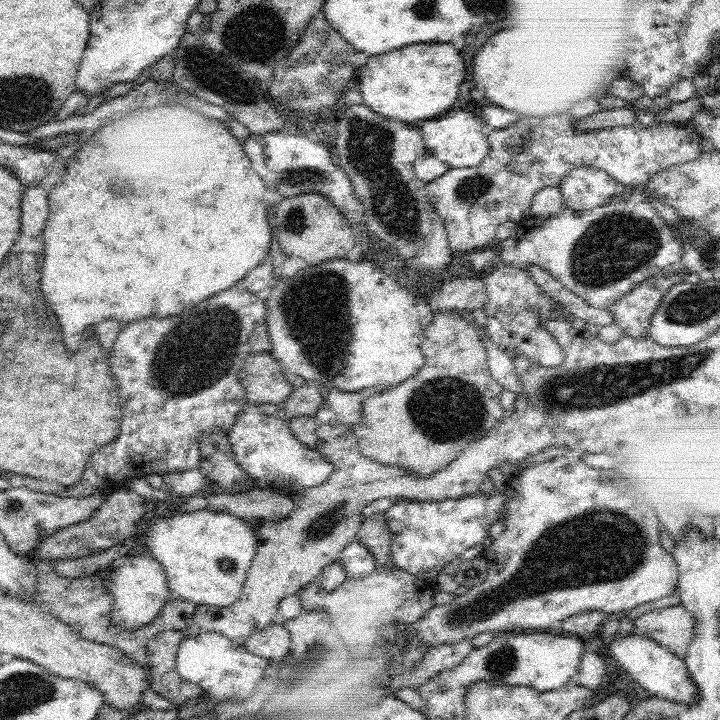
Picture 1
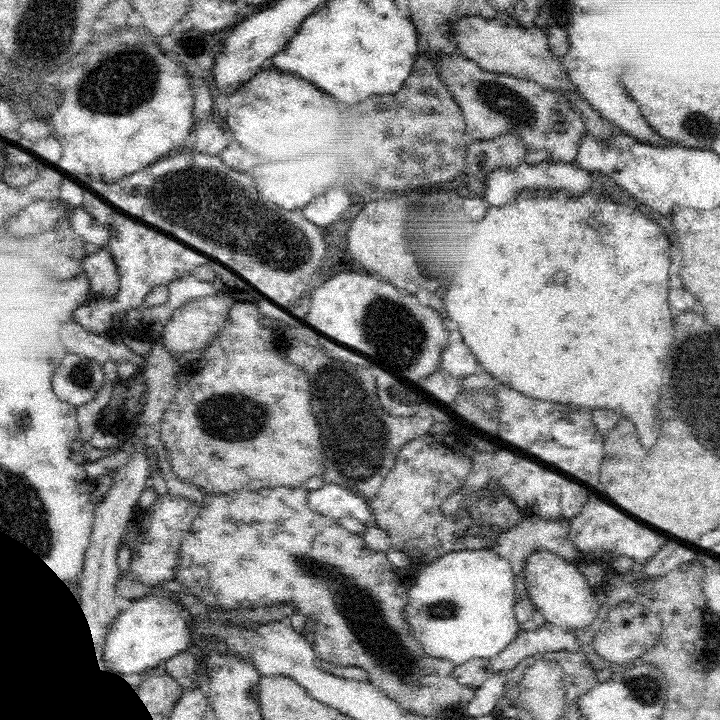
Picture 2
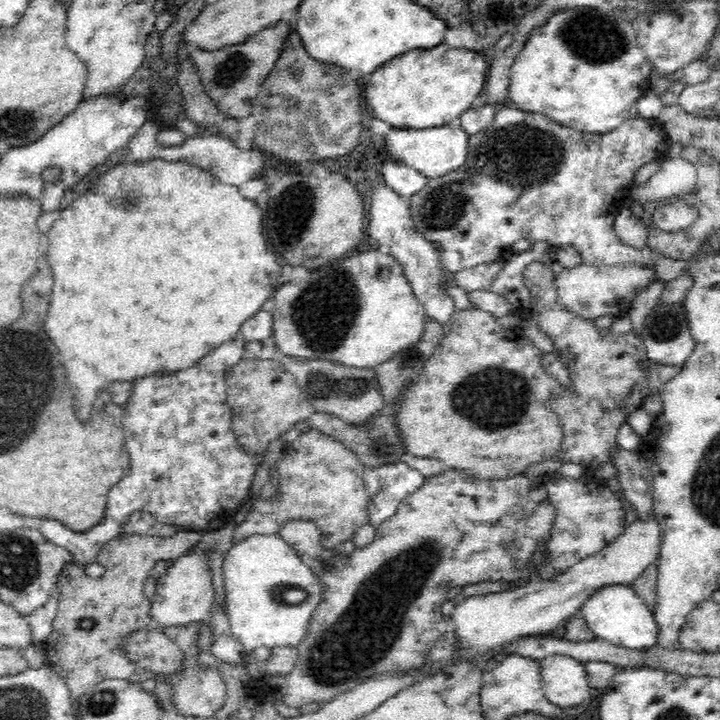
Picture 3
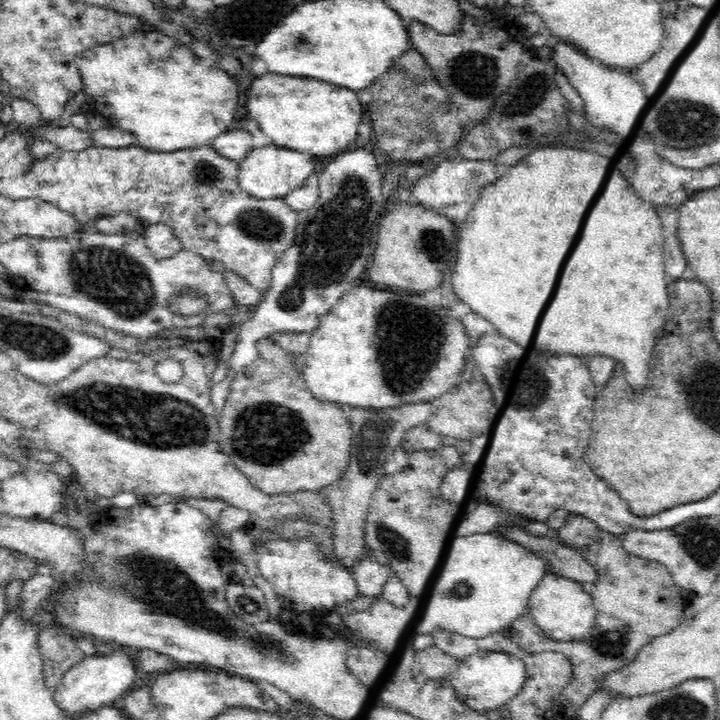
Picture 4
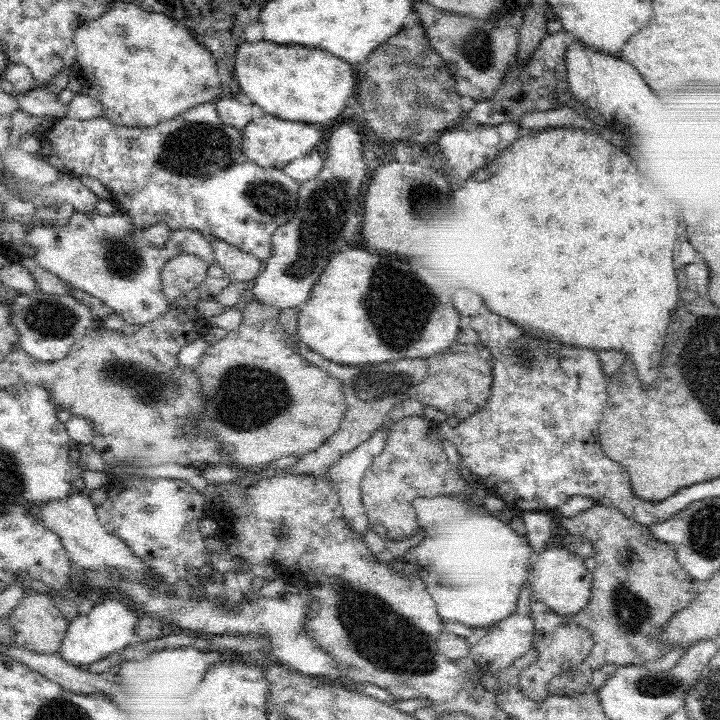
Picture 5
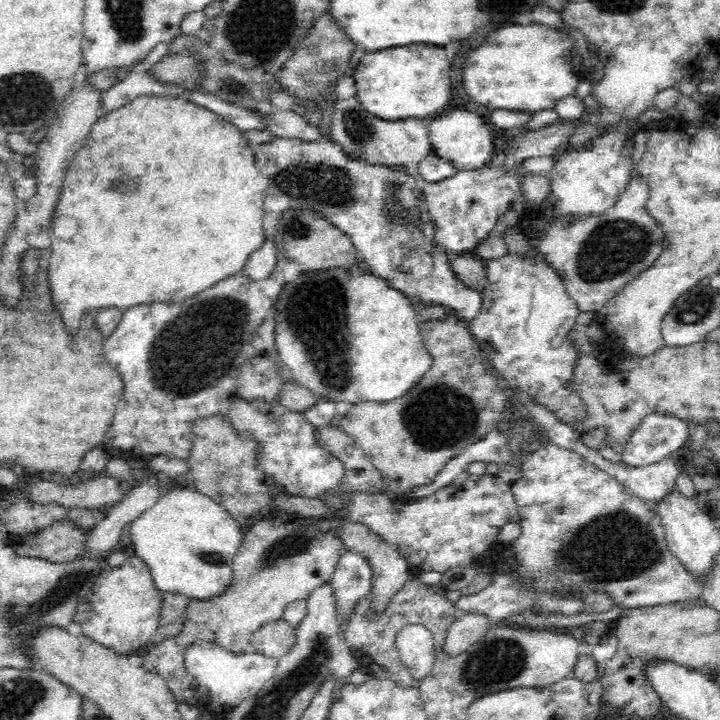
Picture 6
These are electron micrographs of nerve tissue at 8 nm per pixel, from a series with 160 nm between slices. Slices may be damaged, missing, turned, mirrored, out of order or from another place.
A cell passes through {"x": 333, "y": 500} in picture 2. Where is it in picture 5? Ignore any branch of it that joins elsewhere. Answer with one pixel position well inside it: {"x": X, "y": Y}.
{"x": 347, "y": 472}

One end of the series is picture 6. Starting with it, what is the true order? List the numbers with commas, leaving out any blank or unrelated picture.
6, 1, 4, 5, 3, 2

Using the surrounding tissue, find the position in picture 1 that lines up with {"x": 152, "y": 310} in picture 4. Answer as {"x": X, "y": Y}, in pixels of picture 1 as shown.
{"x": 570, "y": 280}

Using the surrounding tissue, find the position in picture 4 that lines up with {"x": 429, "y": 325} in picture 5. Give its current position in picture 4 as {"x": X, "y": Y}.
{"x": 437, "y": 358}

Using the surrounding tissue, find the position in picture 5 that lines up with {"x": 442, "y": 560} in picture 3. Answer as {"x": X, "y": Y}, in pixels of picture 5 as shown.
{"x": 291, "y": 553}

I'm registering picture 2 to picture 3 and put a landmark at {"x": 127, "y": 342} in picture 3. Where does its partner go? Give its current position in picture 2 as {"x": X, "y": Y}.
{"x": 598, "y": 357}

